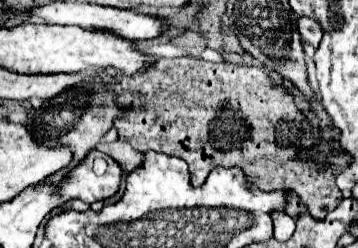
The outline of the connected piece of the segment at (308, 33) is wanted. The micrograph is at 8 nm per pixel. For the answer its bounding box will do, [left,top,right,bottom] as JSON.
[299,17,323,49]

